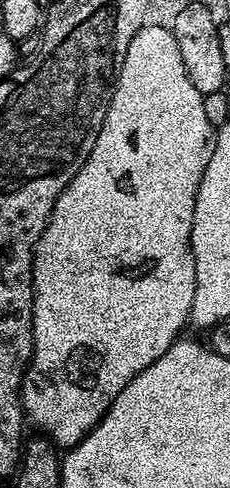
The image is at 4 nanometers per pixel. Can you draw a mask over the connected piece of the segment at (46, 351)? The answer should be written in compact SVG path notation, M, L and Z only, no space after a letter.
M167 26L145 27L134 33L134 41L130 41L130 49L126 49L126 61L122 61L120 76L112 89L112 100L108 106L106 117L102 121L102 129L98 133L98 141L94 149L90 149L90 157L78 169L74 181L62 189L62 193L54 201L54 209L48 218L48 224L36 246L32 258L32 288L34 289L34 309L32 310L32 359L24 371L24 380L20 386L20 396L24 406L27 422L37 427L60 449L71 449L83 441L87 435L102 421L102 417L112 407L122 389L138 373L142 373L170 345L181 338L184 322L189 322L194 301L194 253L192 252L192 222L194 221L194 201L198 193L198 185L202 181L202 173L206 173L206 165L210 165L210 153L214 142L214 129L206 118L204 96L190 81L186 73L186 65L182 65L182 53L178 53L178 41L174 41L171 30Z

